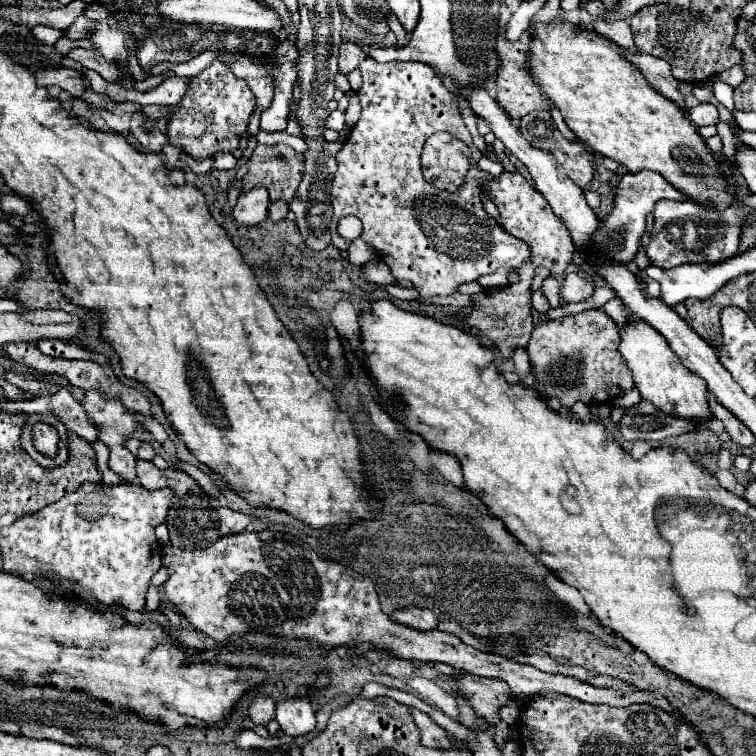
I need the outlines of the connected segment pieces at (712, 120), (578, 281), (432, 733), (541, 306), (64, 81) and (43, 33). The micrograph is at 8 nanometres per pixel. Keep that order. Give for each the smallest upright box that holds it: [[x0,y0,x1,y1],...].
[[689,103,719,125],[561,273,595,303],[411,707,451,749],[531,289,549,313],[33,69,85,97],[31,25,61,45]]

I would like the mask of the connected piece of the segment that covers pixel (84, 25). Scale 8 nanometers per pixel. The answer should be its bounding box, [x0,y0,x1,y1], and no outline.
[65,15,93,41]

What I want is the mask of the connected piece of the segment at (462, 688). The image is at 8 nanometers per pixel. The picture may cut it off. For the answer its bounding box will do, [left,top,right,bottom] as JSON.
[447,669,511,725]

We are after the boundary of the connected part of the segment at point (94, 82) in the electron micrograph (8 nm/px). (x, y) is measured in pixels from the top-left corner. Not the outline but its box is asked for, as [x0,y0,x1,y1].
[85,69,189,105]

